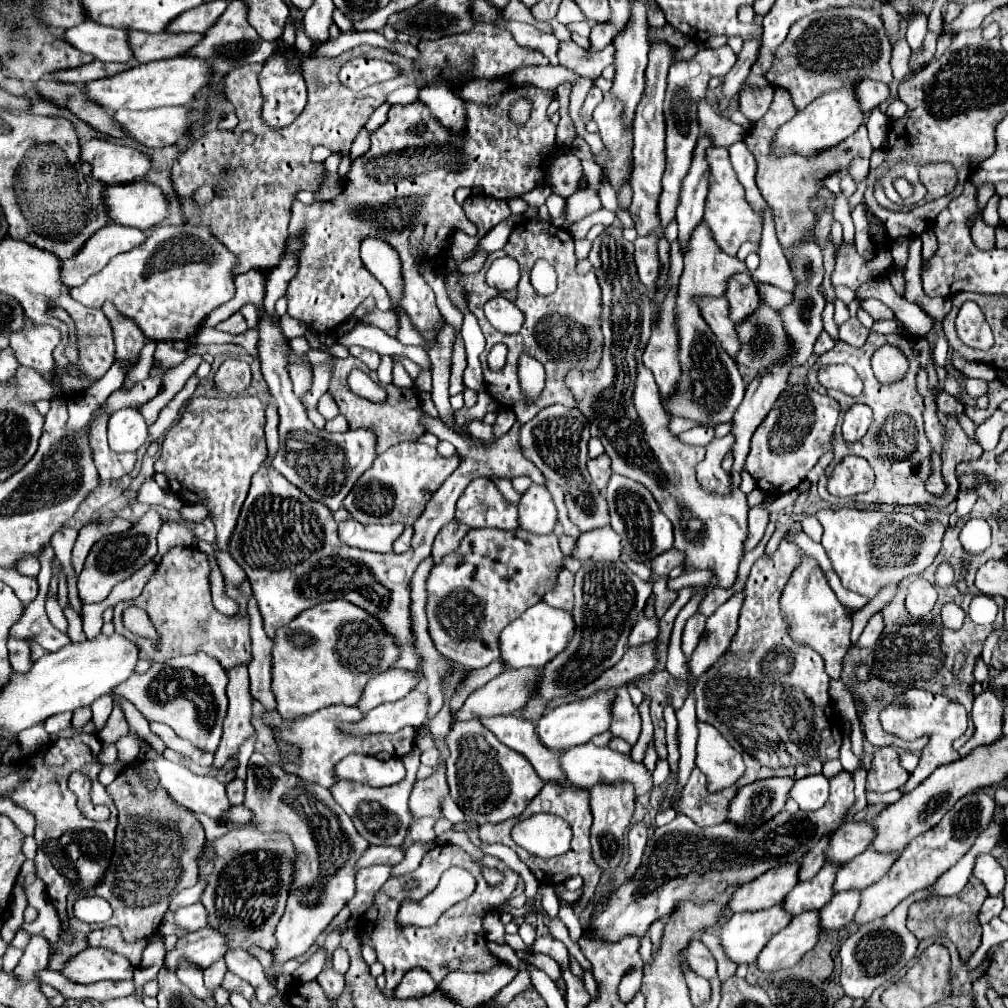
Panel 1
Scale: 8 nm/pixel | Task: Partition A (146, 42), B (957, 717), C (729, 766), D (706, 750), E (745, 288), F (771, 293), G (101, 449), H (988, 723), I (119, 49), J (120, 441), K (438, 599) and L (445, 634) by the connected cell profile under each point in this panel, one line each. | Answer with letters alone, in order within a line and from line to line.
A
B
C D
E
F
G
H
I
J
K L

